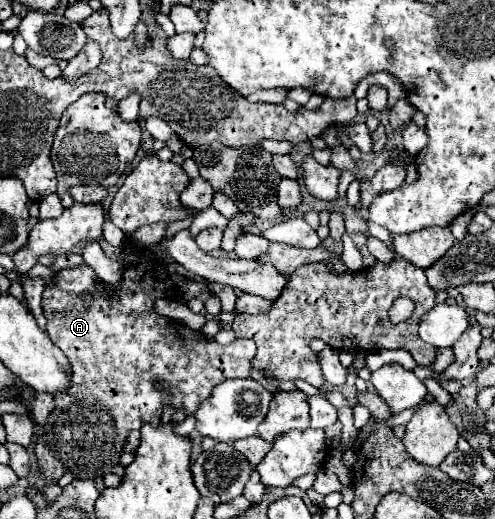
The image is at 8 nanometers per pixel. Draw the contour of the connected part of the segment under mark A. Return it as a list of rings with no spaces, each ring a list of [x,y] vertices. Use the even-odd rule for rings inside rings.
[[[156,258],[136,260],[136,264],[128,266],[122,274],[120,286],[106,288],[114,300],[102,298],[96,288],[94,280],[96,274],[88,266],[62,270],[54,276],[54,288],[44,290],[44,316],[48,320],[46,332],[50,340],[66,354],[72,366],[72,388],[68,394],[54,396],[54,412],[46,422],[44,430],[38,432],[36,444],[36,458],[42,468],[46,480],[58,480],[64,472],[74,474],[74,478],[96,478],[102,474],[112,472],[118,466],[118,458],[122,454],[122,446],[130,430],[140,428],[144,422],[152,426],[160,424],[162,404],[168,400],[176,406],[192,414],[196,412],[198,404],[212,392],[216,384],[226,378],[248,378],[250,376],[250,362],[256,354],[254,340],[236,338],[230,346],[220,346],[212,338],[202,336],[200,332],[172,320],[164,318],[154,312],[156,298],[178,296],[174,292],[174,282],[168,276],[168,270]],[[82,292],[92,292],[96,298],[94,302],[84,302],[78,298]],[[154,380],[162,380],[170,388],[170,398],[154,388]]]

